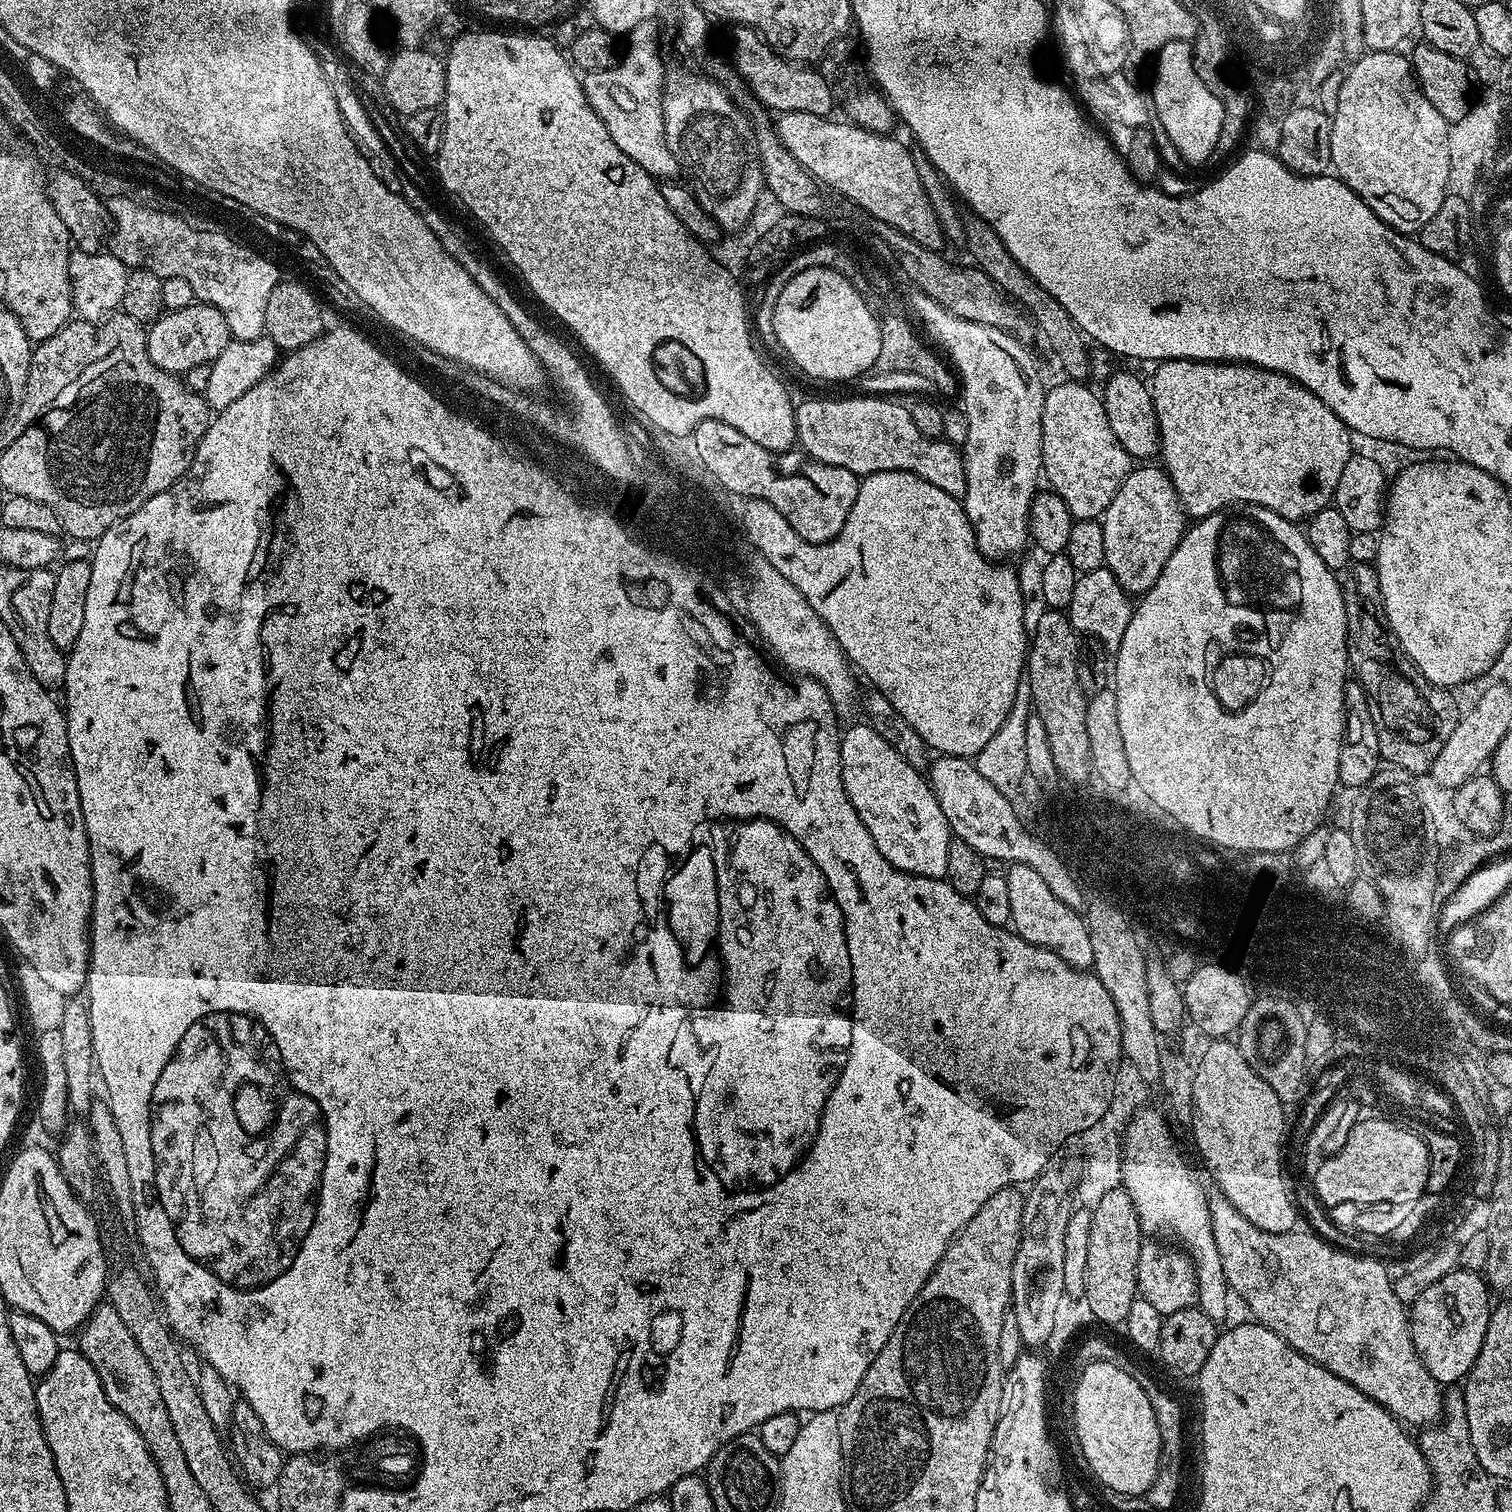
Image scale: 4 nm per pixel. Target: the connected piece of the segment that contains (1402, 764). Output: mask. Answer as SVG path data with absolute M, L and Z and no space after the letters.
M1353 563L1352 580L1344 580L1344 605L1351 621L1348 630L1348 664L1351 675L1364 687L1368 709L1378 730L1380 755L1393 769L1409 774L1431 773L1434 758L1446 746L1446 738L1454 734L1452 709L1457 697L1449 689L1429 682L1410 662L1410 658L1388 629L1382 615L1382 601L1375 563Z

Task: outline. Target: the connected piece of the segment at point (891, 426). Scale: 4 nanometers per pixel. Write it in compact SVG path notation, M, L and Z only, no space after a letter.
M860 394L858 398L806 398L798 407L795 407L795 424L796 437L799 447L813 460L820 461L824 465L840 466L842 469L850 470L857 477L863 478L874 474L875 472L889 472L890 470L898 470L900 472L909 472L918 478L922 478L926 482L930 482L934 486L938 486L938 490L946 490L946 494L950 494L954 499L963 501L966 494L966 466L964 465L964 457L961 449L955 444L948 443L947 440L941 438L939 440L931 440L922 434L922 430L918 430L918 426L914 426L914 418L910 418L907 407L903 403L895 404L895 399L885 398L883 395L867 395Z

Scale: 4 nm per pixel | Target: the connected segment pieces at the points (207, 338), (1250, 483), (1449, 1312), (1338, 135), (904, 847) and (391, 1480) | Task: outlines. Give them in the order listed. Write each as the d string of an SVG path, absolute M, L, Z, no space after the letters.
M199 302L186 306L186 310L165 311L152 321L147 333L150 362L173 374L185 374L200 367L203 369L218 358L233 340L230 326L226 326L226 318L222 318L222 313L214 310L214 306Z
M1165 360L1157 363L1155 368L1156 373L1153 374L1152 380L1150 379L1150 387L1154 410L1160 427L1158 456L1159 459L1164 459L1162 467L1168 473L1170 482L1189 517L1203 518L1227 509L1229 506L1240 505L1269 508L1271 512L1278 513L1282 518L1293 522L1304 522L1318 510L1329 507L1333 503L1338 478L1342 478L1342 470L1346 466L1346 462L1354 455L1354 448L1352 448L1354 436L1353 433L1348 431L1347 426L1340 421L1338 414L1334 414L1334 410L1330 410L1330 406L1326 406L1326 402L1322 402L1322 398L1310 394L1310 390L1306 390L1301 384L1294 382L1289 376L1284 376L1281 372L1257 370L1251 364L1213 362L1210 360Z
M1453 1270L1442 1278L1438 1278L1416 1300L1410 1304L1410 1323L1412 1325L1412 1341L1418 1358L1430 1370L1430 1374L1442 1386L1456 1386L1467 1376L1474 1366L1474 1358L1478 1358L1478 1350L1482 1350L1482 1338L1486 1338L1486 1322L1490 1311L1488 1304L1490 1288L1480 1272Z
M1365 51L1357 61L1359 67L1356 71L1343 73L1344 81L1340 84L1340 89L1336 92L1336 112L1331 113L1332 129L1330 130L1330 158L1332 159L1331 171L1335 173L1343 184L1350 186L1350 190L1354 190L1354 194L1358 194L1358 198L1362 198L1362 202L1366 202L1366 206L1370 206L1370 210L1374 210L1374 214L1378 214L1378 218L1382 218L1384 224L1390 225L1396 231L1405 234L1419 233L1422 226L1426 226L1426 222L1430 222L1430 218L1434 218L1434 214L1438 214L1438 206L1442 206L1444 197L1449 195L1447 188L1447 179L1450 178L1450 138L1448 137L1449 121L1442 118L1442 114L1438 114L1438 110L1434 110L1434 106L1430 106L1430 102L1426 98L1426 94L1421 90L1416 82L1416 73L1412 71L1412 65L1407 55L1399 56L1399 51L1391 52L1374 52Z
M867 722L856 724L853 728L845 727L840 737L840 761L842 762L842 782L846 794L850 798L850 802L854 806L854 810L858 810L858 818L862 818L862 826L866 826L866 830L870 830L870 838L874 838L874 846L878 846L878 850L882 850L882 858L886 858L886 862L890 862L898 870L908 872L912 876L925 876L926 878L934 878L942 880L947 877L946 857L950 851L950 842L954 839L950 825L947 824L946 815L942 814L942 807L938 804L938 798L932 792L932 788L927 779L922 775L921 769L915 768L894 750L890 743L886 742L882 735L875 732Z
M380 1424L372 1428L372 1432L348 1440L348 1444L327 1444L322 1456L331 1465L328 1468L331 1479L338 1479L345 1490L386 1486L391 1496L408 1496L408 1492L416 1492L428 1469L428 1448L424 1448L424 1440L420 1440L420 1435L408 1428L408 1424Z

